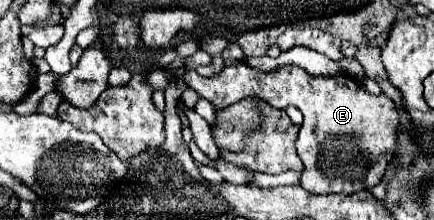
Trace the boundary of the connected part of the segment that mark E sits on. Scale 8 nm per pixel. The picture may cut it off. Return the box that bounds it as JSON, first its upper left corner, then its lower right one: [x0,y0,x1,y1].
[184,63,400,195]

